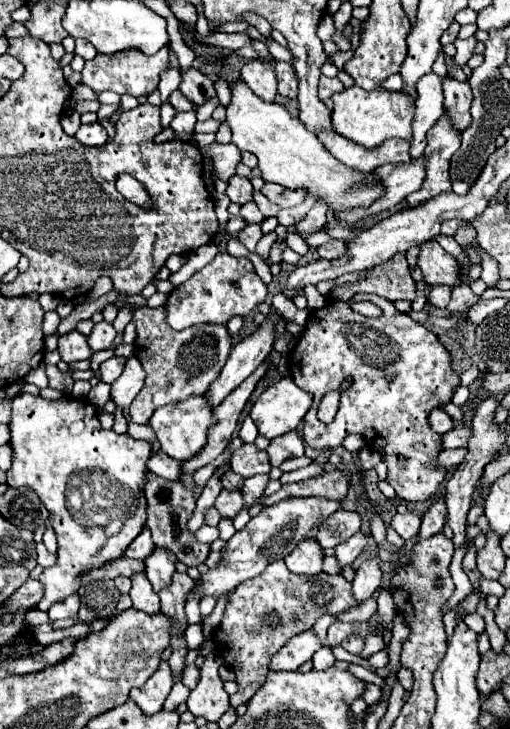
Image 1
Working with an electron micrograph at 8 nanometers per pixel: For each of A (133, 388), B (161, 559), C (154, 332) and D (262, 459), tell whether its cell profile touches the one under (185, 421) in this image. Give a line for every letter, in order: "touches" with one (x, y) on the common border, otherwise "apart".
A: apart
B: apart
C: touches (174, 403)
D: apart

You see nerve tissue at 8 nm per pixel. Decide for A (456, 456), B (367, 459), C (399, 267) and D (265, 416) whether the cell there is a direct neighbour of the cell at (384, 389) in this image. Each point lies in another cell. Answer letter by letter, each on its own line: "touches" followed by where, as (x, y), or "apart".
A: touches (437, 464)
B: touches (378, 450)
C: touches (365, 293)
D: touches (305, 391)

